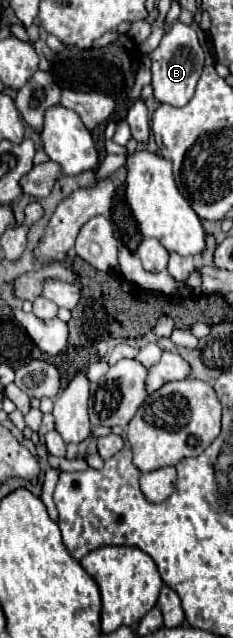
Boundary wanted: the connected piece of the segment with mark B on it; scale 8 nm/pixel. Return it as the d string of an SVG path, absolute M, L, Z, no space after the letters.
M175 21L163 35L159 47L149 53L149 59L151 59L151 73L153 73L151 85L155 89L155 99L159 103L169 103L175 107L187 105L195 93L195 85L199 81L205 63L205 53L199 45L195 29Z

